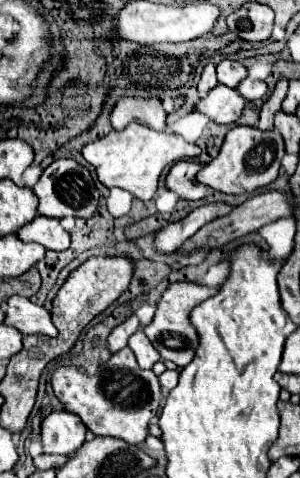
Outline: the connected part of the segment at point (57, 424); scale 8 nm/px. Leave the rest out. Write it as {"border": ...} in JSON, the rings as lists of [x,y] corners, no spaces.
{"border":[[[52,411],[42,421],[44,453],[72,455],[86,441],[86,425],[70,411]]]}

